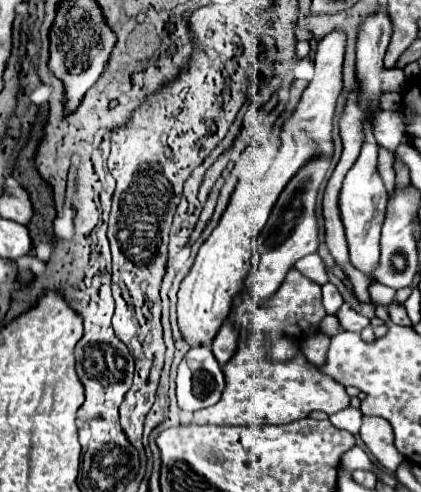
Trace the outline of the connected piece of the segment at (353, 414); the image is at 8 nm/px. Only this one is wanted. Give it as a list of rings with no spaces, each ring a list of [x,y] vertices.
[[[347,407],[347,409],[341,409],[341,411],[333,413],[333,415],[329,417],[329,421],[331,421],[335,427],[345,429],[345,431],[349,431],[349,433],[353,433],[353,435],[355,435],[355,433],[359,433],[359,427],[361,427],[361,417],[363,417],[361,409]]]

